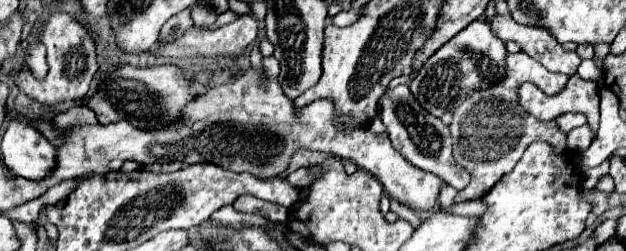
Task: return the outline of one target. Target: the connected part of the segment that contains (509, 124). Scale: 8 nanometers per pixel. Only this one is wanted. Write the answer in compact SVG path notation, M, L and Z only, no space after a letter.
M514 53L506 57L506 77L498 85L492 85L490 89L484 91L476 91L452 111L452 123L448 125L454 145L452 153L456 163L470 173L470 183L466 189L458 191L454 199L456 203L482 199L506 173L514 169L516 161L534 141L550 143L554 153L568 151L566 133L560 131L556 121L538 121L534 117L520 117L522 107L518 103L518 87L528 81L540 87L546 95L556 95L566 87L568 75L548 71L532 57L526 57L526 53Z

